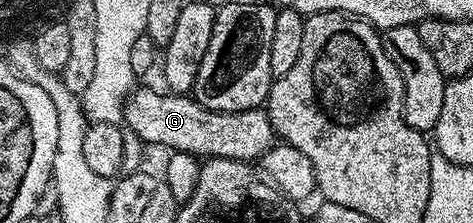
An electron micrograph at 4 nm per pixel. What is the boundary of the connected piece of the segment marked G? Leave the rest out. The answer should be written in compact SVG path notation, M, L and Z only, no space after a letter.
M136 87L123 104L123 124L130 135L139 137L144 145L160 144L171 152L188 152L196 158L229 158L230 160L258 161L277 142L275 127L262 107L240 112L211 112L187 94L176 94L170 90L158 92L155 88Z

